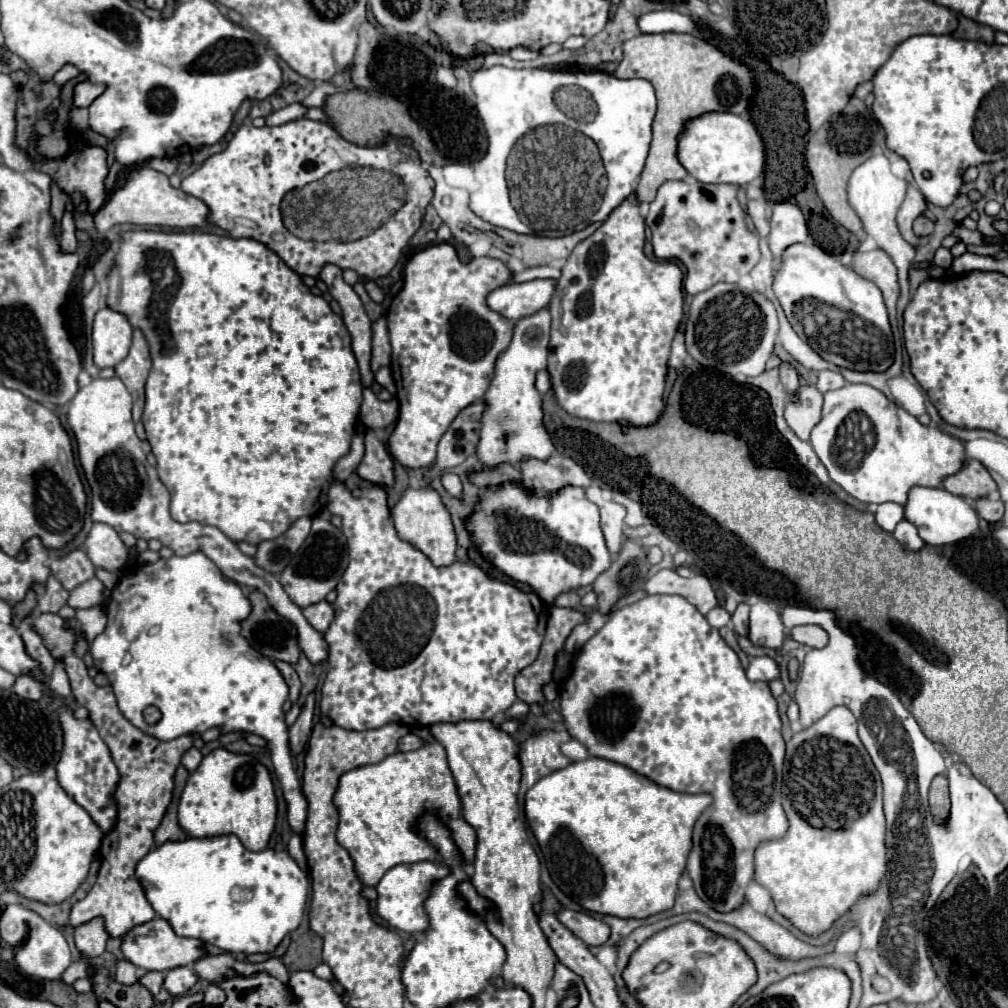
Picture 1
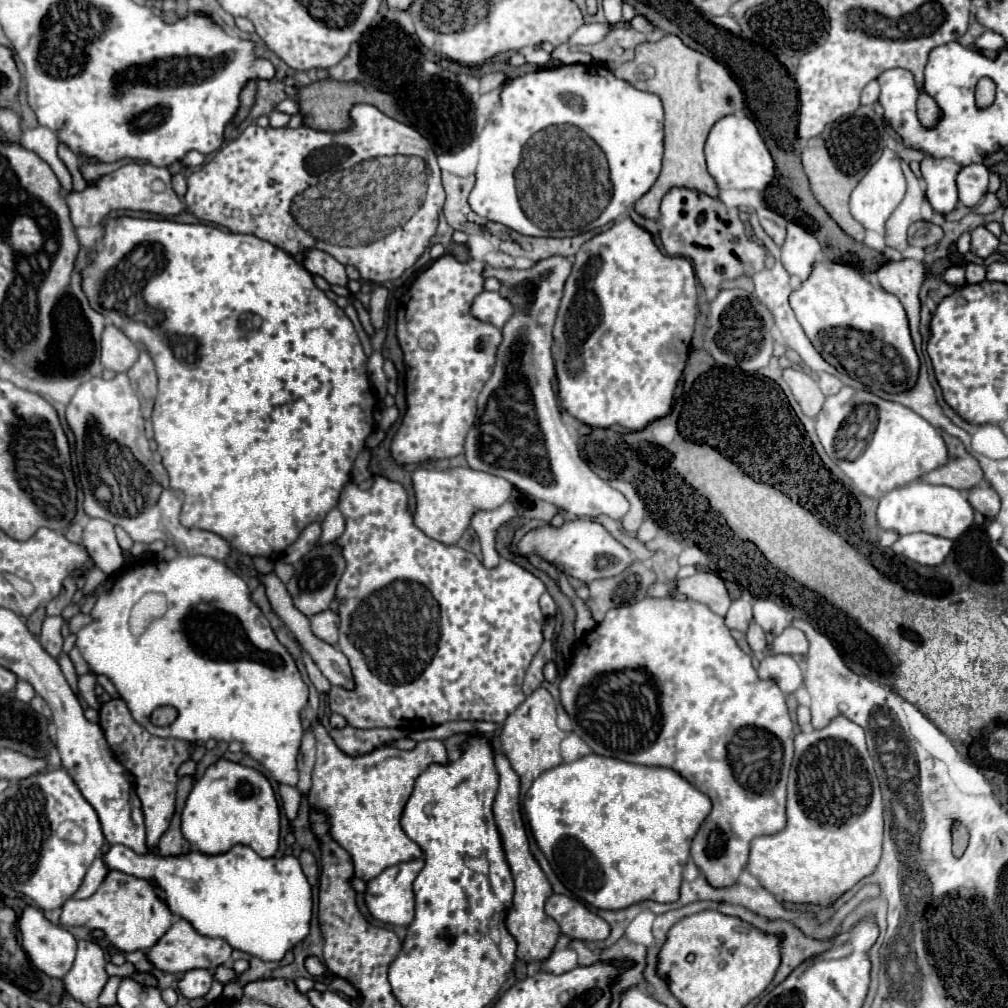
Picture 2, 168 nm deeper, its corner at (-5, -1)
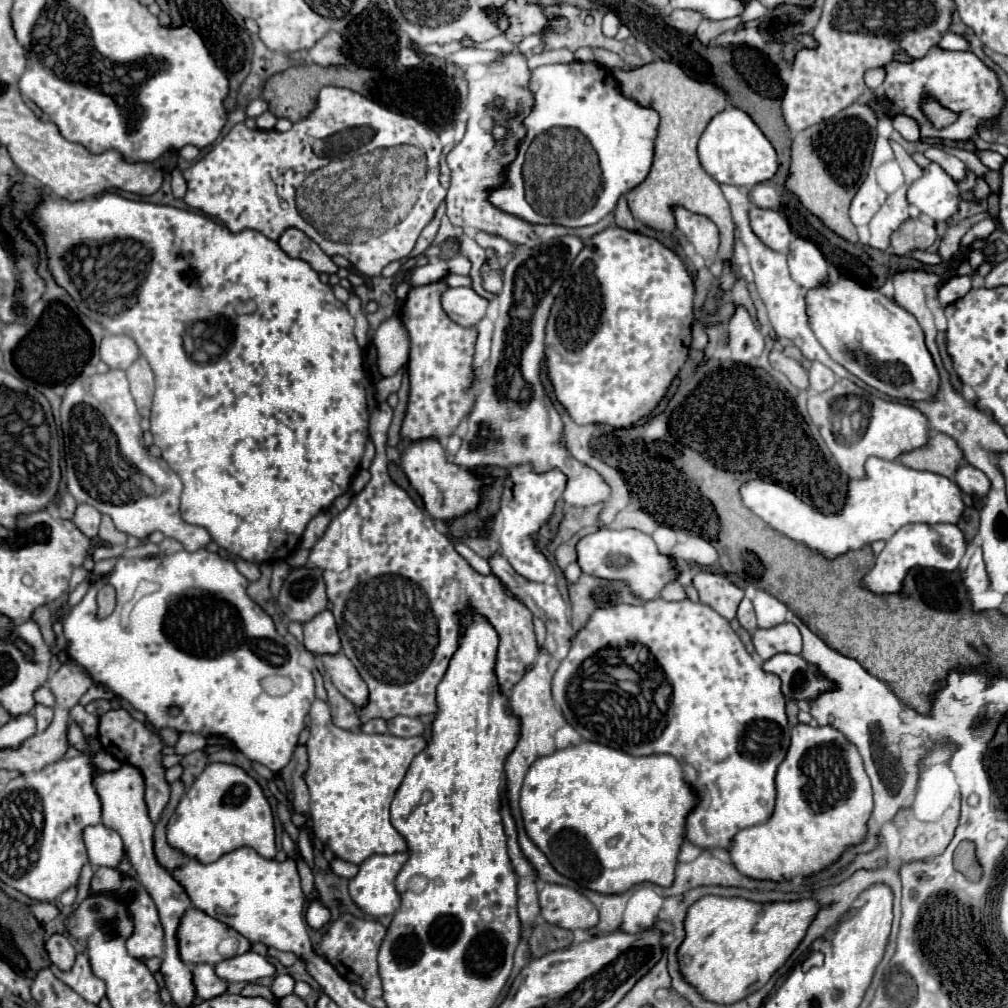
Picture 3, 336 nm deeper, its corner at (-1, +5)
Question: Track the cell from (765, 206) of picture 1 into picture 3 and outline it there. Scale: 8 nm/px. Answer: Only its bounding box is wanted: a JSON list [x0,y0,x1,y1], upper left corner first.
[751,206,793,252]

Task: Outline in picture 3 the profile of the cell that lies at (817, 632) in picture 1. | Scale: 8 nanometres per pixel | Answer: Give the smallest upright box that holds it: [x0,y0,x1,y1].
[753,624,801,660]

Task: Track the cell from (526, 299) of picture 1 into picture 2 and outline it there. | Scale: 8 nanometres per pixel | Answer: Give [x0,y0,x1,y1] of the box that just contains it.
[469,292,513,328]

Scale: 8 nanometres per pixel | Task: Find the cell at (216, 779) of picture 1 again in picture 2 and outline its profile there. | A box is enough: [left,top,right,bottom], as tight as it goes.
[181,758,280,858]

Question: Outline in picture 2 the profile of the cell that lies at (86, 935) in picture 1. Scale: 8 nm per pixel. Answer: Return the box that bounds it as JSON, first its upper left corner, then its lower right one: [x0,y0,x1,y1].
[63,940,109,1006]

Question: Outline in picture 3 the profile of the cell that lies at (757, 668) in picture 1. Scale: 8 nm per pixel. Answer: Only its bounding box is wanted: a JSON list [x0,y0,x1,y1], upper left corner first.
[763,654,831,700]

